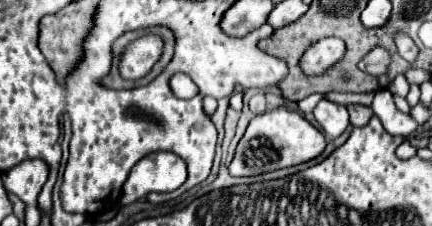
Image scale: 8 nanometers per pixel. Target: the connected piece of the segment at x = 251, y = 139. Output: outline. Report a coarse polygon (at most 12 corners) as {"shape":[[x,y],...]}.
{"shape":[[280,106],[250,120],[228,170],[256,176],[320,156],[326,138]]}

